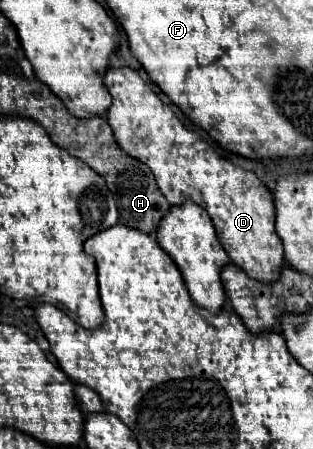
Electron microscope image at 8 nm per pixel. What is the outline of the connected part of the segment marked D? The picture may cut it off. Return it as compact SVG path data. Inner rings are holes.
M109 67L103 83L113 97L113 103L107 109L107 121L119 147L153 171L169 205L179 205L187 199L193 199L193 203L207 209L229 259L245 269L249 277L271 283L285 263L283 245L275 231L275 207L271 191L257 179L253 171L237 167L229 159L221 157L195 131L187 129L135 69Z

